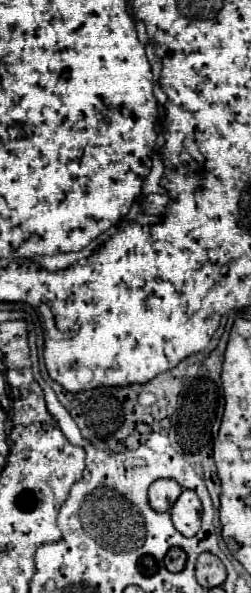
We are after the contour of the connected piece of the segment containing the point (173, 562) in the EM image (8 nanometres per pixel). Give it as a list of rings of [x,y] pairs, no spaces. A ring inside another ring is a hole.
[[[174,547],[174,549],[170,549],[168,553],[166,553],[166,569],[168,571],[172,571],[172,573],[178,573],[178,571],[182,571],[184,569],[184,565],[186,565],[186,553],[182,551],[182,549],[178,549],[178,547]]]

